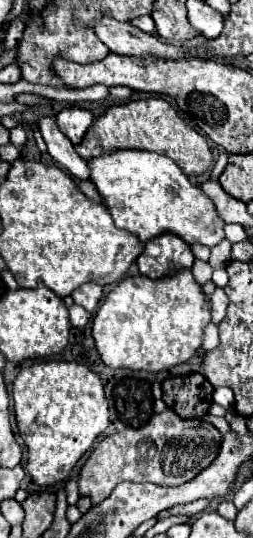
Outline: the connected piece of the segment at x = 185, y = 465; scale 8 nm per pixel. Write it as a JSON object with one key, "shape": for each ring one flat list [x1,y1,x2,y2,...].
{"shape":[[166,409,154,415,144,427,126,427,100,439,80,471,80,495,90,495,92,503,100,503,122,481,150,481,158,485,186,483,214,461,220,443,220,431,208,421,182,419,176,411]]}

